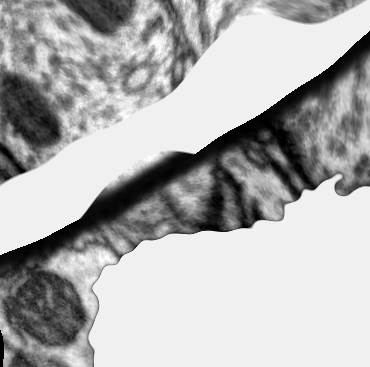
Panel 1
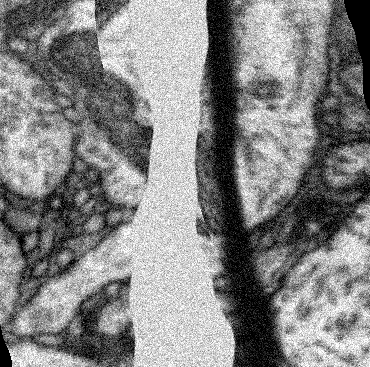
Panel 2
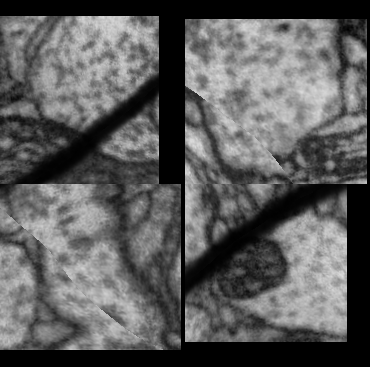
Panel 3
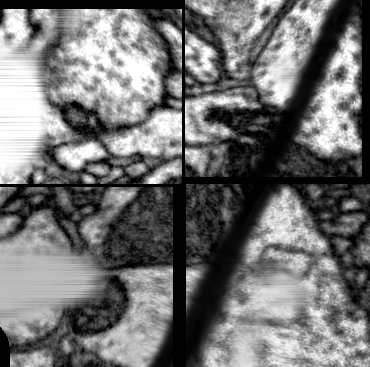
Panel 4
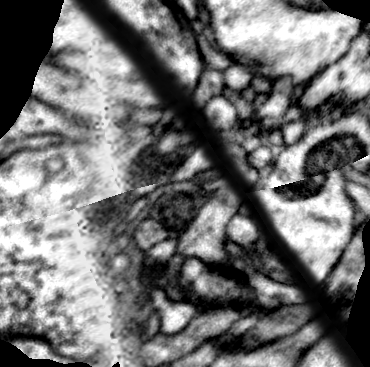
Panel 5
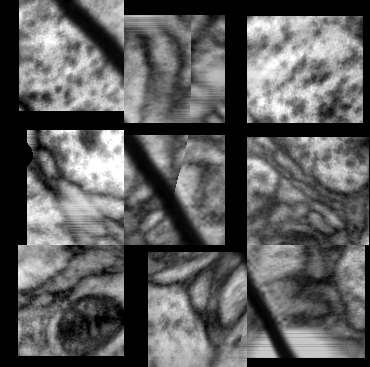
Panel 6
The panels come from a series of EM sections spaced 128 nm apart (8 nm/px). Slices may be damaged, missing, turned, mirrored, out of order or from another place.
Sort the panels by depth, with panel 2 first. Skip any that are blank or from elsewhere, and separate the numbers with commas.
2, 4, 3, 5, 6, 1

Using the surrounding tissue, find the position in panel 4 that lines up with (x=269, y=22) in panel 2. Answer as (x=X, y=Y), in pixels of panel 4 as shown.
(x=316, y=322)

